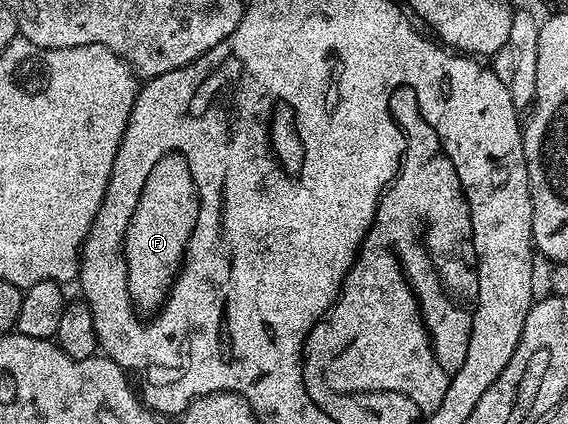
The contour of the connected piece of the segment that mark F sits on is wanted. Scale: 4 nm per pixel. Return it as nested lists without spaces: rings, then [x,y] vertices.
[[[170,153],[157,161],[149,173],[141,199],[126,229],[123,267],[127,271],[127,291],[132,301],[141,309],[158,310],[168,298],[174,281],[182,268],[193,231],[196,229],[197,215],[200,214],[199,192],[193,179],[189,163],[181,153]]]

